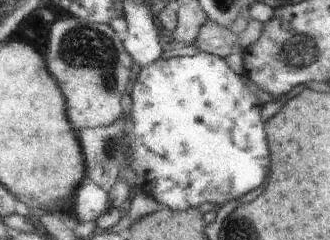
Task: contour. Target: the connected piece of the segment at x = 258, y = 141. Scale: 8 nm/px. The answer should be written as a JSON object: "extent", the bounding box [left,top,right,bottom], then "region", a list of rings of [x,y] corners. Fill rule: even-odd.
{"extent":[120,51,271,211],"region":[[[203,51],[193,54],[193,56],[177,56],[166,60],[157,59],[155,62],[141,67],[130,89],[132,105],[129,114],[123,119],[124,125],[122,128],[124,134],[124,159],[120,166],[120,178],[127,182],[130,190],[136,193],[148,194],[161,207],[177,211],[197,208],[203,202],[207,202],[207,204],[223,204],[223,202],[229,202],[229,200],[237,200],[243,194],[247,194],[247,192],[259,188],[261,184],[265,184],[265,180],[269,176],[271,162],[269,162],[267,138],[265,138],[263,120],[261,120],[261,102],[259,102],[259,97],[255,96],[255,88],[247,84],[247,79],[246,74],[235,73],[223,57]]]}

